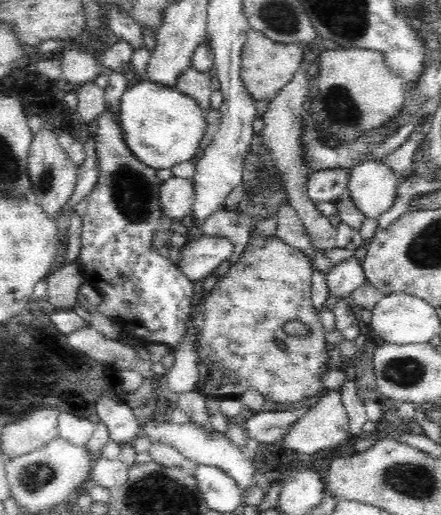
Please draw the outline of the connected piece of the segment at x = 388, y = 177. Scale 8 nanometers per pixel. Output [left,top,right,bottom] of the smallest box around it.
[348,159,399,219]

